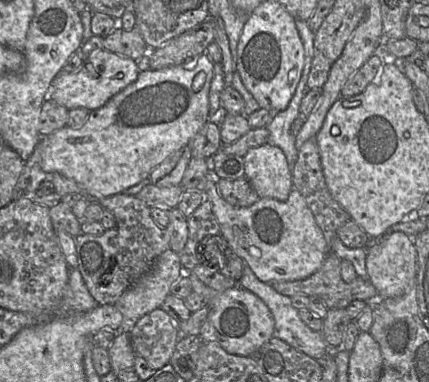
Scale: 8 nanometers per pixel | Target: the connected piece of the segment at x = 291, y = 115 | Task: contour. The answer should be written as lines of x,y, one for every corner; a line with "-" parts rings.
302,71
301,78
288,107
275,113
272,121
266,126
269,130
267,144
275,145
284,152
292,177
299,150
296,148
296,136
291,133
291,127
298,117
300,104
305,93
311,90
307,86
309,72

